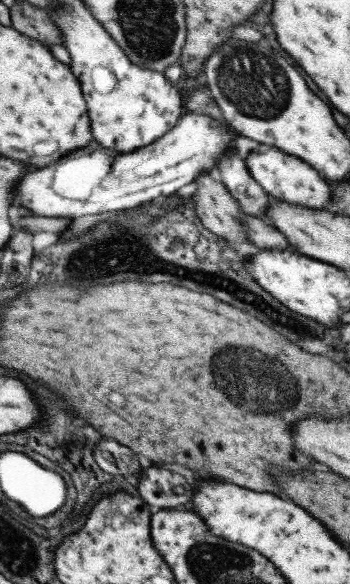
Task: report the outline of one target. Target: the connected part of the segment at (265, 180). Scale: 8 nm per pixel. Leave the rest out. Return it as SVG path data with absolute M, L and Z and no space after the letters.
M259 143L257 147L248 151L244 165L249 175L271 198L311 209L325 209L325 204L331 202L329 185L322 175L305 161L281 152L275 146Z

